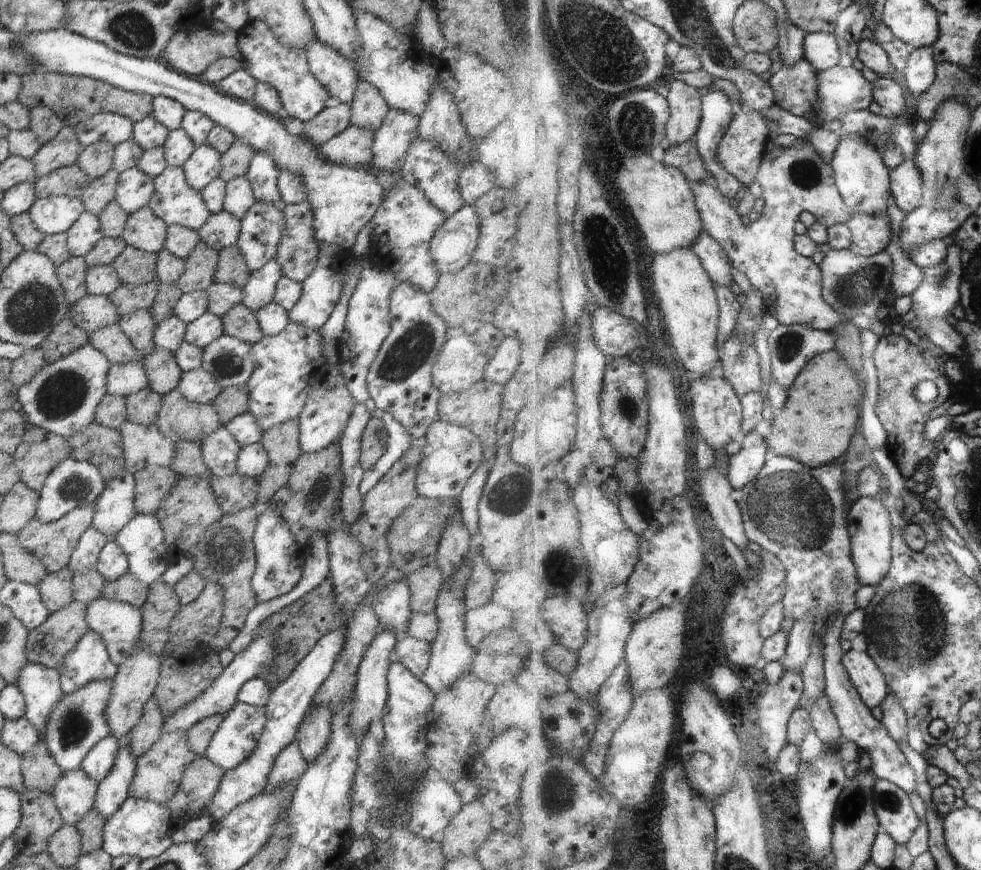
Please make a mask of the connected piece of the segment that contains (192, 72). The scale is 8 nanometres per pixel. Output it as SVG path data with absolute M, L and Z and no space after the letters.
M210 17L204 22L194 22L184 28L178 30L170 40L168 46L164 48L161 57L172 66L176 68L179 73L199 78L204 70L219 58L232 57L242 60L240 52L238 52L238 33L226 26L220 20L212 20Z

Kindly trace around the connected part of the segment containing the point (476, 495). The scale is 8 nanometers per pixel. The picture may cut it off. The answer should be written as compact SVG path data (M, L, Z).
M481 462L472 473L472 476L468 478L457 499L462 522L464 522L464 526L466 526L466 530L468 530L470 536L474 536L474 534L479 532L478 504L482 499L490 469L491 467L488 466L488 462Z

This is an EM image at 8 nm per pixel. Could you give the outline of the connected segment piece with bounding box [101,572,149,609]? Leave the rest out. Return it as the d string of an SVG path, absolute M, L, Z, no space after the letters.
M126 572L118 580L106 581L103 584L101 596L107 597L108 600L131 604L140 609L146 602L148 591L149 586L136 580L130 572Z

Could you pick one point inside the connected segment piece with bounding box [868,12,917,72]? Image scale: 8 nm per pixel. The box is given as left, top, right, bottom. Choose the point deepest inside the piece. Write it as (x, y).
(900, 52)

